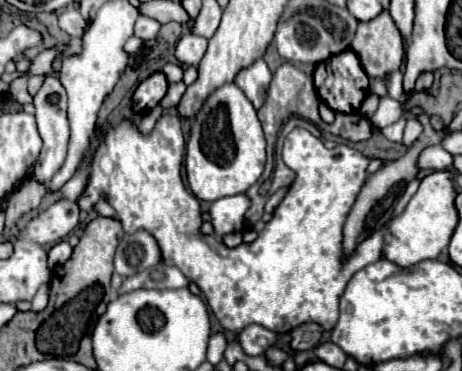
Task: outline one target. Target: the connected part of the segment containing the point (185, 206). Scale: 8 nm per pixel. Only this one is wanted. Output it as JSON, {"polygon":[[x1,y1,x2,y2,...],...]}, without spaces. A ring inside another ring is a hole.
{"polygon":[[163,114,149,134,143,134,131,118,123,118,115,128,107,130,93,154,89,184,77,202,79,208,91,212,99,202,99,192,105,192,123,230,129,234,147,230,153,234,159,242,163,262,177,266,199,286,223,330,241,332,251,322,277,334,291,332,303,322,317,322,323,330,333,330,347,282,363,266,377,262,383,250,388,224,364,239,347,262,341,262,341,230,367,180,369,160,353,160,353,154,361,152,347,144,337,144,329,150,305,128,293,128,283,148,283,162,297,174,289,192,255,242,227,248,221,240,199,232,203,222,199,202,181,180,185,140,179,116,175,116],[277,282,279,310,299,318,299,322,277,322]]}

